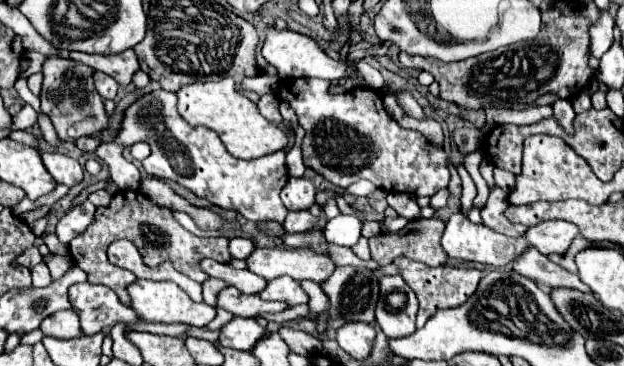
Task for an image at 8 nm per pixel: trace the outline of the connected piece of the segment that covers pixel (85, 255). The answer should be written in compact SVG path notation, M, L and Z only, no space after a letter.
M122 190L112 198L112 202L106 208L96 210L96 222L90 224L86 232L78 234L68 246L70 246L70 256L74 260L74 266L82 268L88 274L88 282L112 288L118 294L120 302L126 306L130 306L130 294L124 290L122 274L118 274L120 270L114 270L114 266L108 264L108 258L106 258L106 248L118 238L126 238L134 242L146 266L158 266L162 262L172 262L178 272L190 276L192 280L200 284L208 280L206 272L200 268L200 262L204 258L214 258L218 262L232 260L232 254L228 252L228 238L198 238L190 234L186 228L182 228L172 218L170 208L154 204L150 198L146 198L138 190Z

